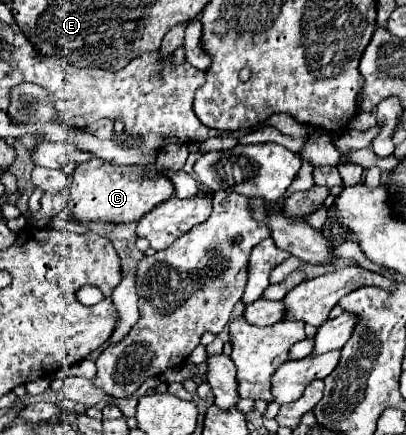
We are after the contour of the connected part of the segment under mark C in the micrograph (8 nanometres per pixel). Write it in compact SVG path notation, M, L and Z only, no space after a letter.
M93 157L77 165L69 183L69 207L79 223L129 223L139 221L155 205L173 197L173 183L149 169L139 165L113 165L109 161Z

